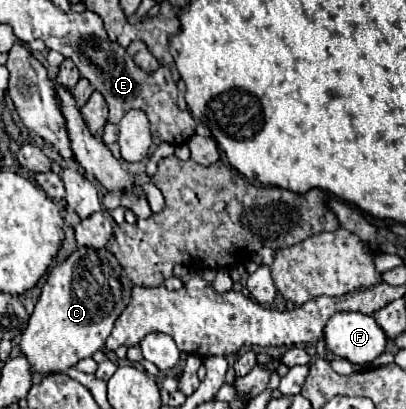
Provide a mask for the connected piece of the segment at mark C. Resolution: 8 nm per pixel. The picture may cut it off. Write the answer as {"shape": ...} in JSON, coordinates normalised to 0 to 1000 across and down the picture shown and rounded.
{"shape":[[[192,606],[177,616],[148,650],[128,655],[103,719],[89,738],[89,753],[69,782],[64,807],[49,826],[49,856],[74,885],[79,914],[133,914],[177,900],[192,880],[227,870],[236,856],[256,851],[261,826],[276,812],[276,797],[286,778],[300,768],[320,733],[325,694],[305,680],[300,650],[286,641],[286,631],[266,611],[227,611],[227,606]]]}

